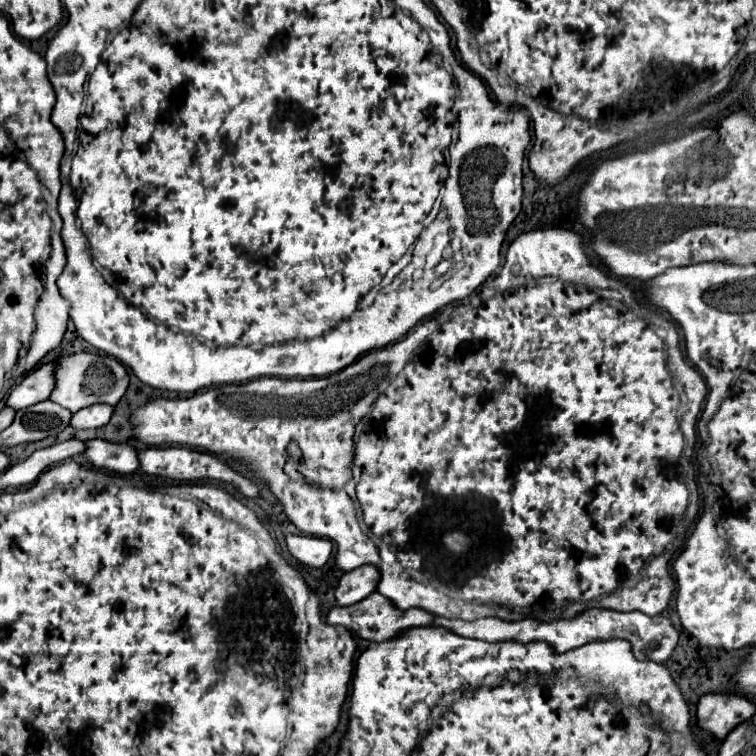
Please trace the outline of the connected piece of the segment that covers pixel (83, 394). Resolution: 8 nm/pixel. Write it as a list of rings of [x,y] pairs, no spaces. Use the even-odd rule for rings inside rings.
[[[77,352],[77,354],[65,354],[57,358],[55,362],[55,388],[51,392],[49,400],[55,400],[55,404],[61,404],[63,408],[77,412],[85,406],[93,404],[111,404],[115,406],[121,396],[125,394],[129,384],[129,376],[125,366],[107,354],[93,354],[93,352]]]

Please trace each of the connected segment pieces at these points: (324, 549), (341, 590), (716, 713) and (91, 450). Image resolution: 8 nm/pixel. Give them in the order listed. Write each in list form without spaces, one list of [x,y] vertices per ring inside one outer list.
[[[289,534],[285,536],[289,554],[311,568],[321,568],[331,558],[331,542],[317,536],[303,536],[303,534]]]
[[[361,566],[357,570],[345,572],[335,588],[335,600],[339,606],[351,606],[365,600],[375,592],[379,584],[379,570],[375,566]]]
[[[705,694],[697,706],[697,726],[715,740],[725,740],[725,736],[749,720],[753,712],[755,704],[741,694]]]
[[[87,440],[85,460],[97,468],[113,474],[131,474],[139,468],[137,450],[127,444],[113,444],[107,440]]]

